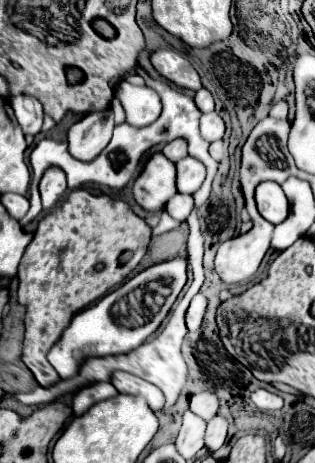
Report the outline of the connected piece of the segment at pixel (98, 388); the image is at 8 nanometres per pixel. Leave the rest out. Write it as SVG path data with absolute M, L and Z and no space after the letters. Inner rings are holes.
M92 383L88 387L82 387L78 393L74 393L74 399L72 399L74 415L82 415L94 403L116 397L116 395L118 395L118 391L116 391L116 387L112 387L112 383Z

